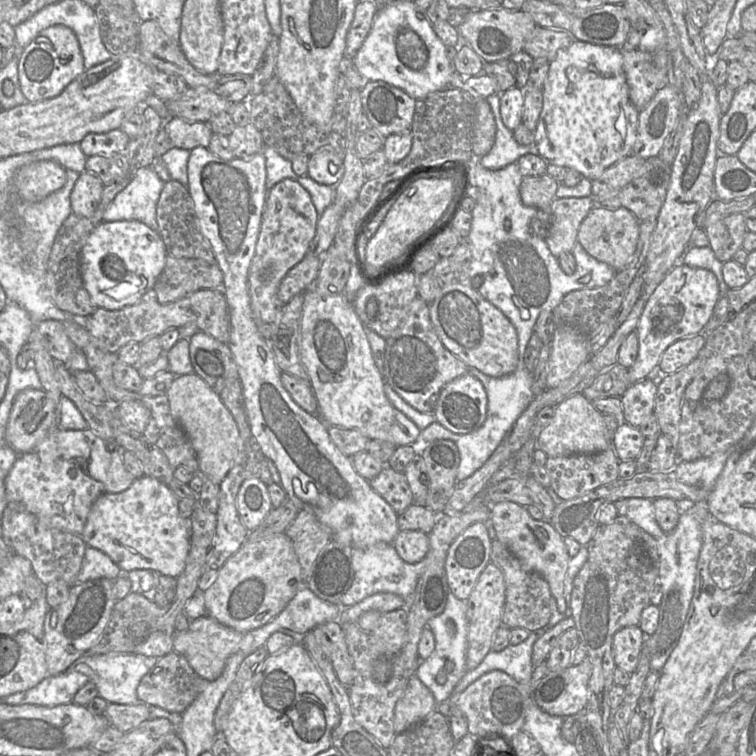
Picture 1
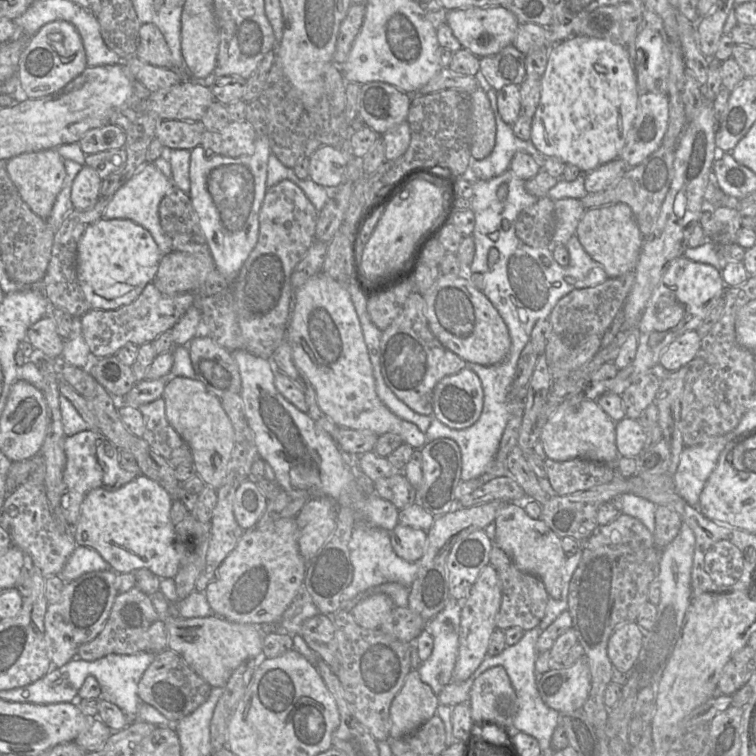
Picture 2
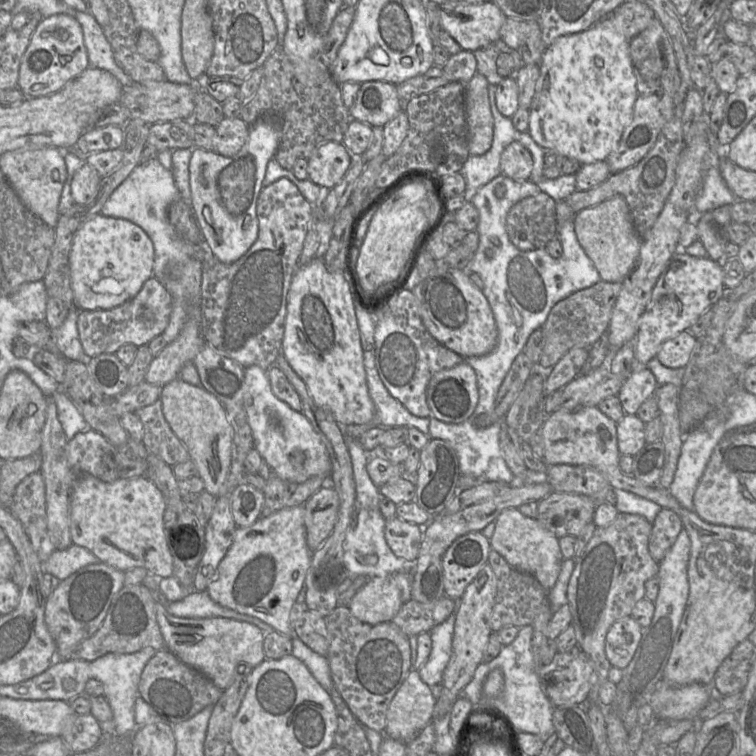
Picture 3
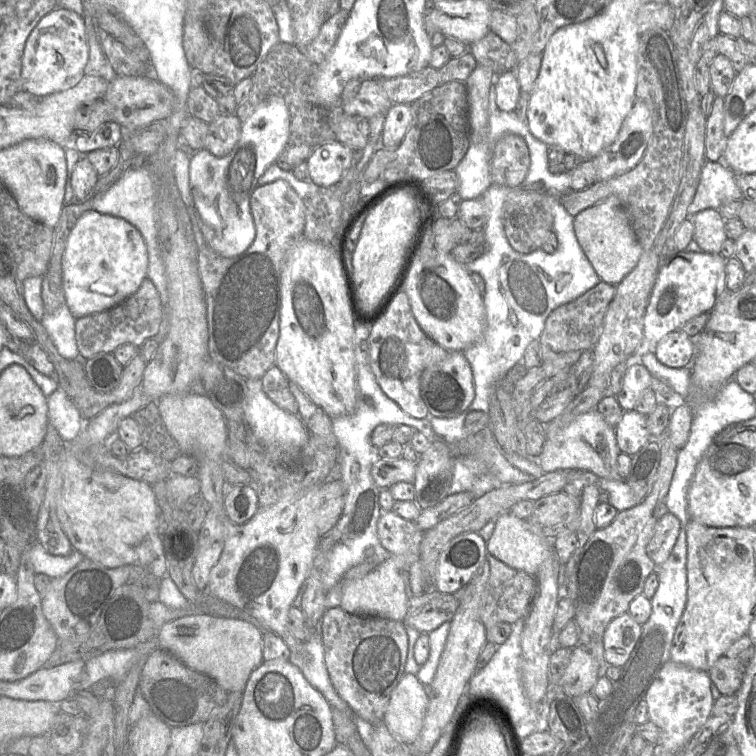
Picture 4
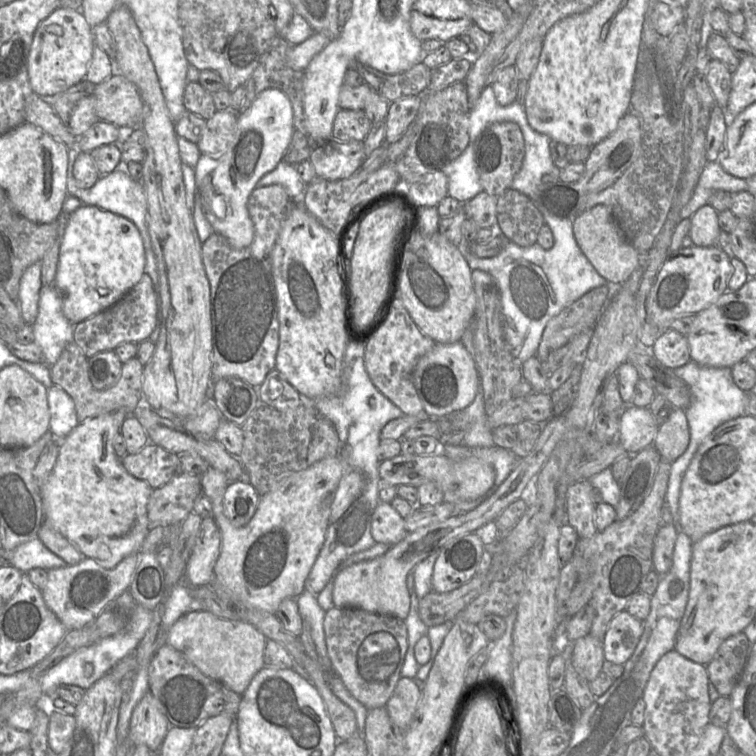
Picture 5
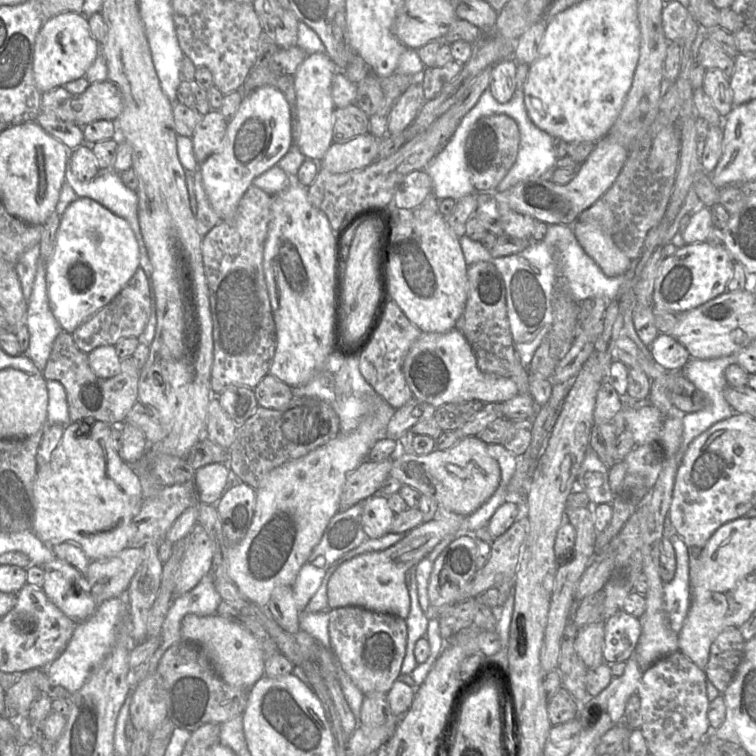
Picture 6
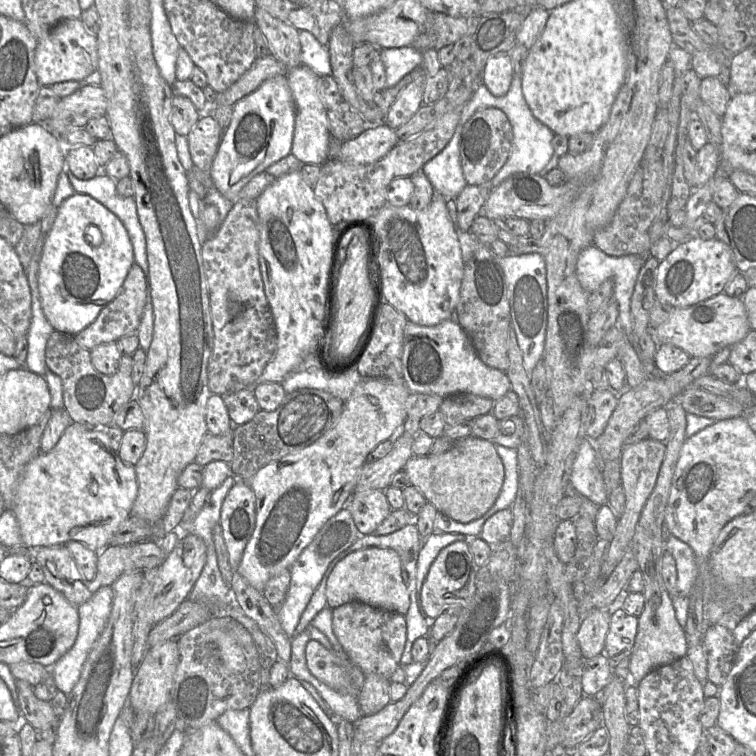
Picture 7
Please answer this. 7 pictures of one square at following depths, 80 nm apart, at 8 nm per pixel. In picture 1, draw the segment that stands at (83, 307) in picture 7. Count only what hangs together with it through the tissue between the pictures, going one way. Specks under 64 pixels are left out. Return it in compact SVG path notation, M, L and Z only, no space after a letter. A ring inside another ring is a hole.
M119 220L112 222L103 221L91 232L81 251L81 274L84 286L88 291L93 303L98 308L103 308L107 310L119 310L125 306L133 305L137 303L145 293L154 288L159 276L161 275L165 267L167 255L168 253L165 244L159 232L152 230L143 222L140 222L138 220Z

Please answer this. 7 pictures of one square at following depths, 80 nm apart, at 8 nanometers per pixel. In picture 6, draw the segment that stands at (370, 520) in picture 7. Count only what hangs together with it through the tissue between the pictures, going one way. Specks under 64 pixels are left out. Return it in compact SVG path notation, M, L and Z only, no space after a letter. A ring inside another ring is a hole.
M377 493L362 502L362 527L368 538L377 539L390 532L395 513L388 504L387 497Z

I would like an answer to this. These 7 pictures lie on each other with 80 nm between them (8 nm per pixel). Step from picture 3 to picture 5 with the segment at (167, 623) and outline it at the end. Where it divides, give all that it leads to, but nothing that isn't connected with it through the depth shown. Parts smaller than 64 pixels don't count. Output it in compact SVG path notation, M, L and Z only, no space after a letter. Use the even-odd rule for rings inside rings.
M193 611L180 617L169 629L166 645L181 652L205 676L242 695L253 677L265 666L267 640L248 622L222 619L208 611Z

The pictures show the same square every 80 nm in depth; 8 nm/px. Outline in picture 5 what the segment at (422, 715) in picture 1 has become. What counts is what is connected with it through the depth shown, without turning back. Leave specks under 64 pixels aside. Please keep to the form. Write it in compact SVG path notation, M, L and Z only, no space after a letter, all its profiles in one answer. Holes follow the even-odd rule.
M402 676L385 706L391 720L401 731L409 728L420 699L421 689L415 680Z

